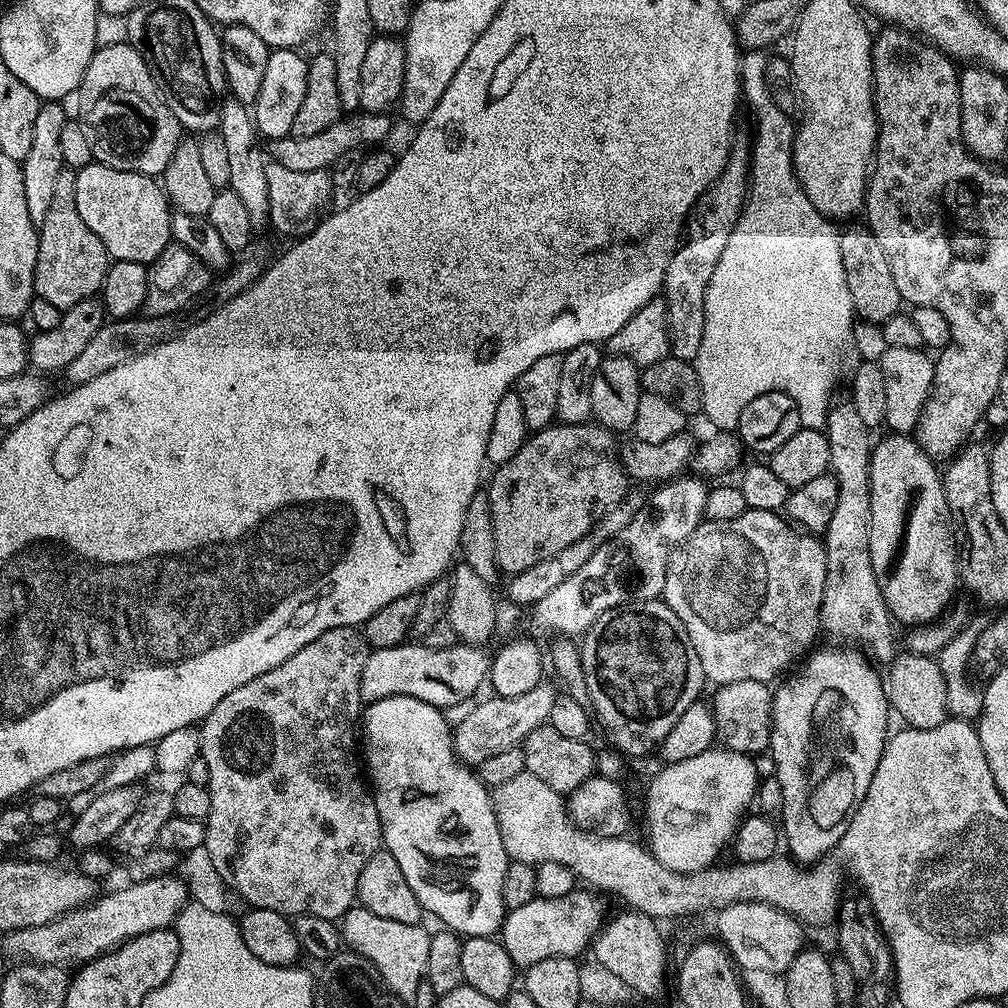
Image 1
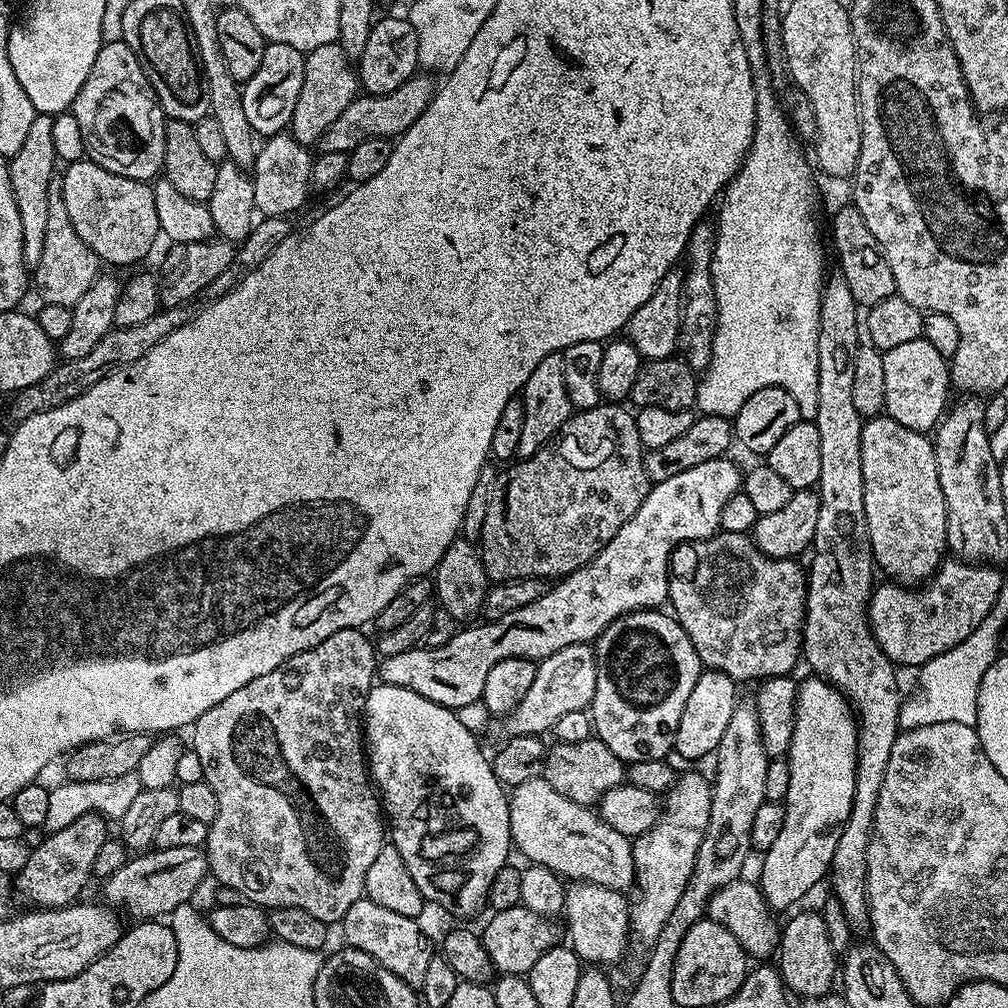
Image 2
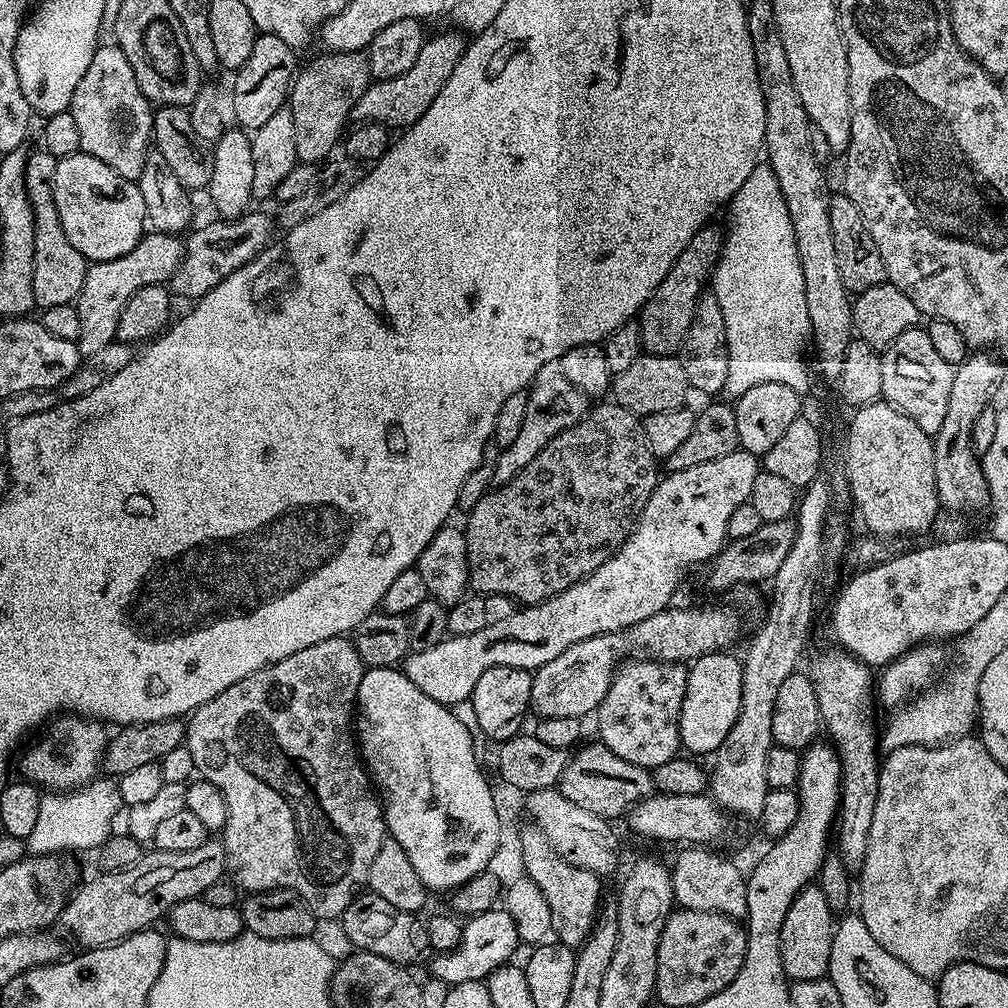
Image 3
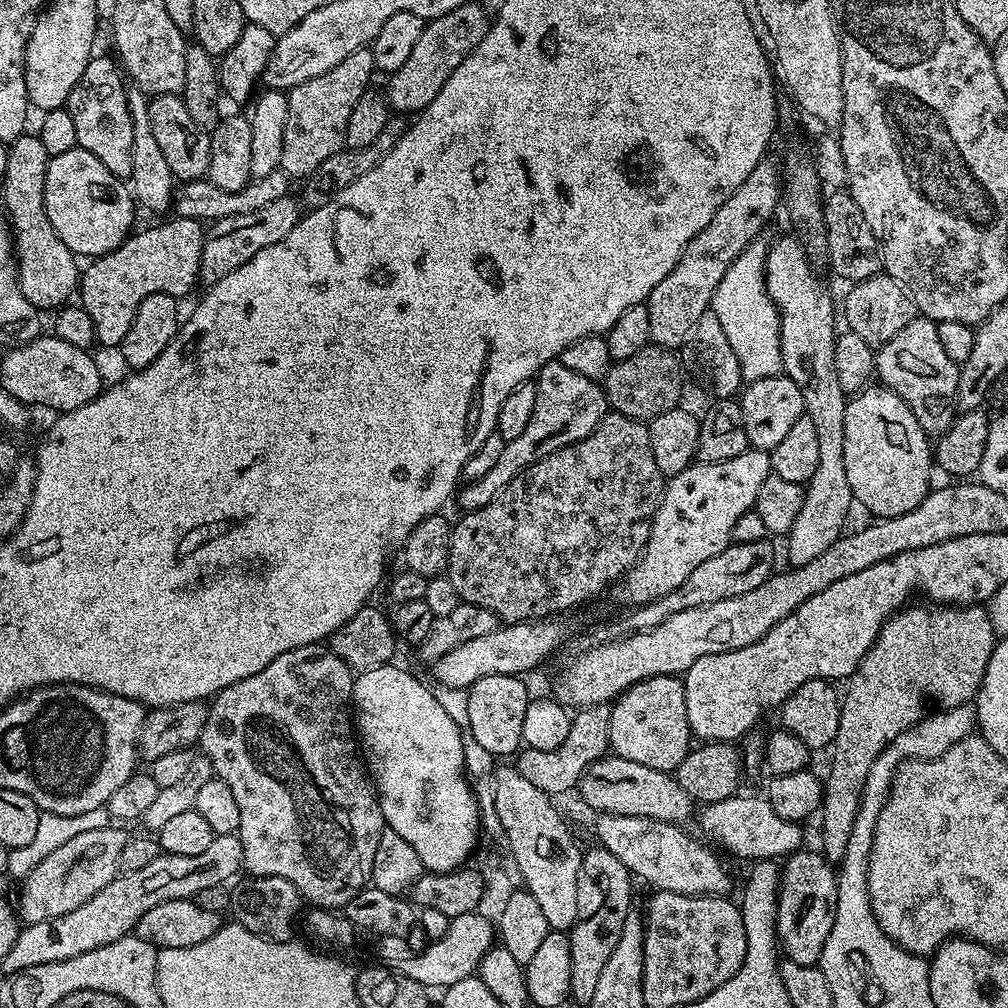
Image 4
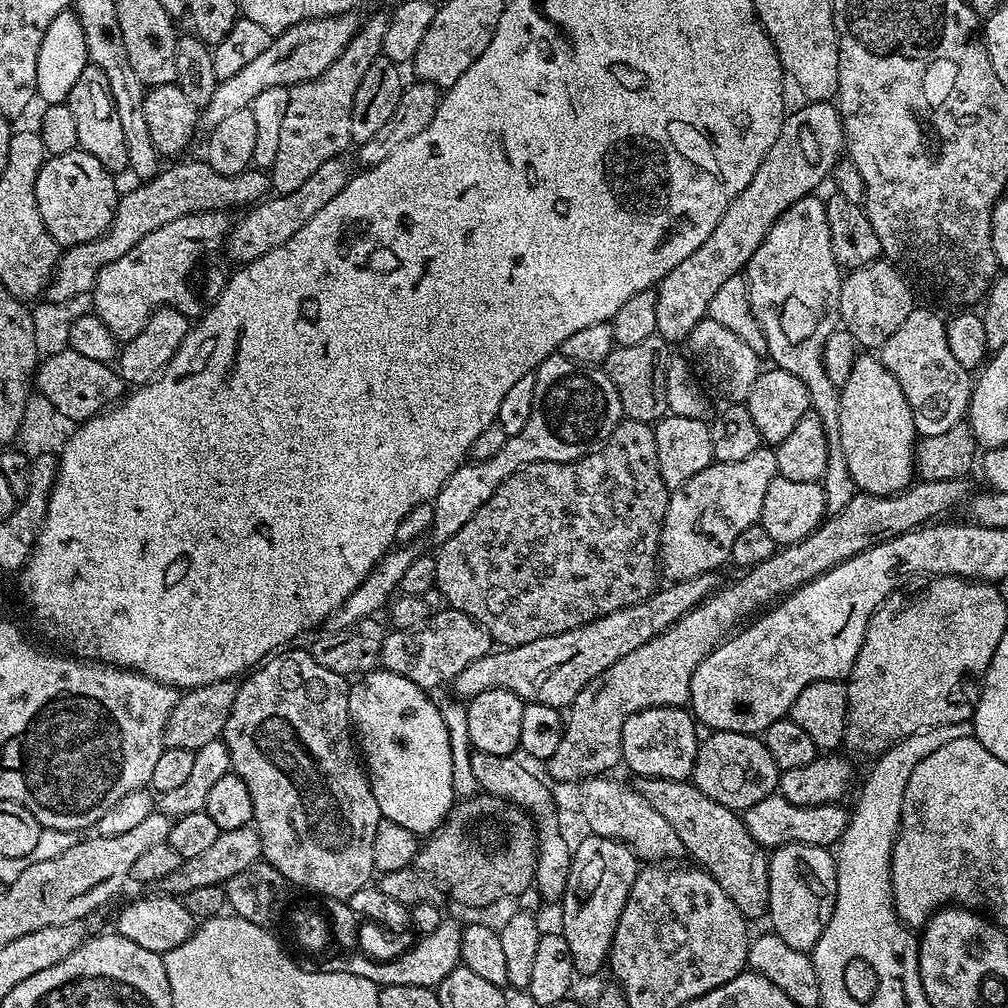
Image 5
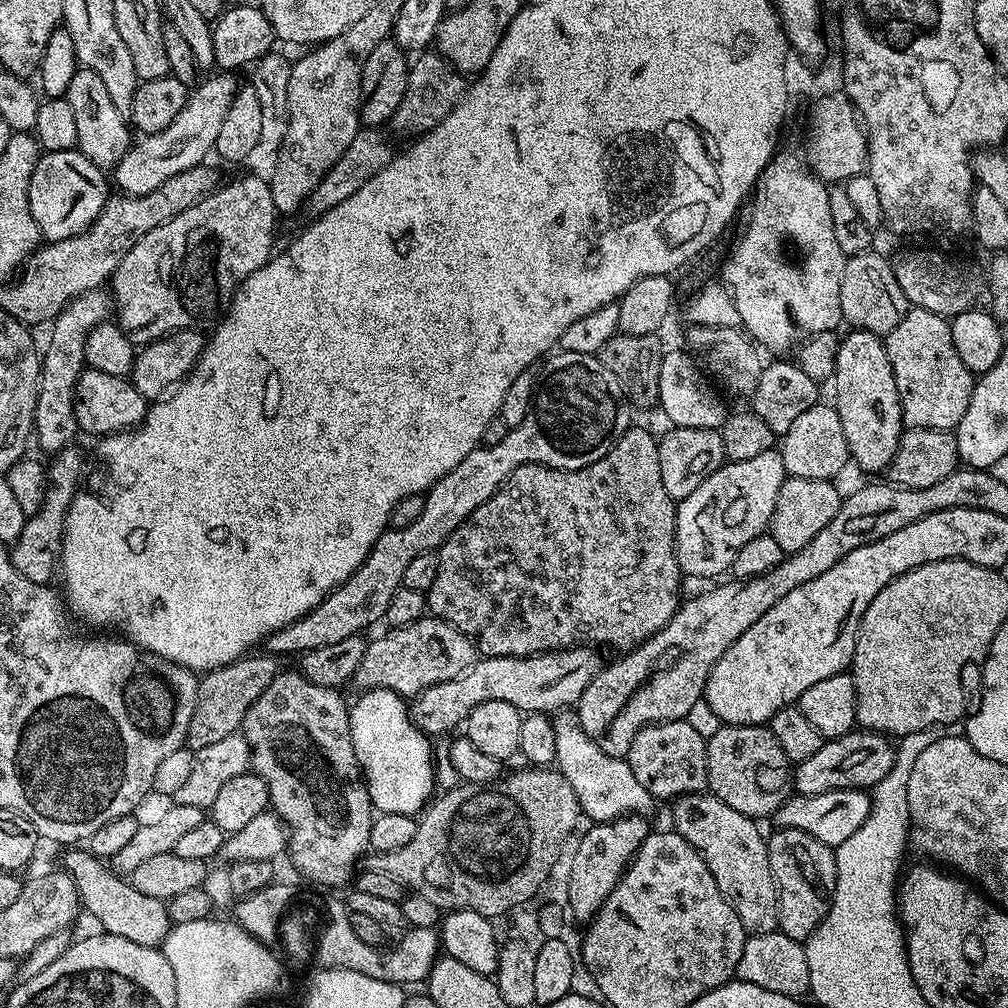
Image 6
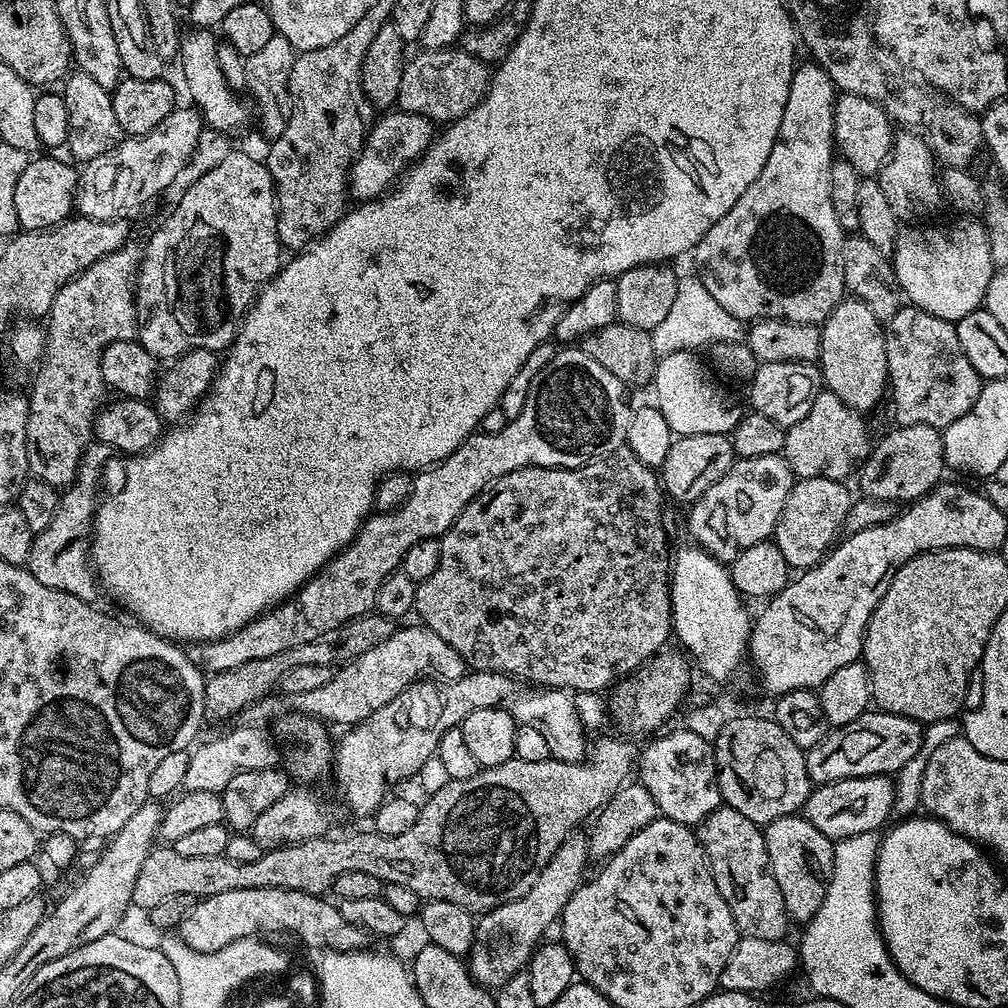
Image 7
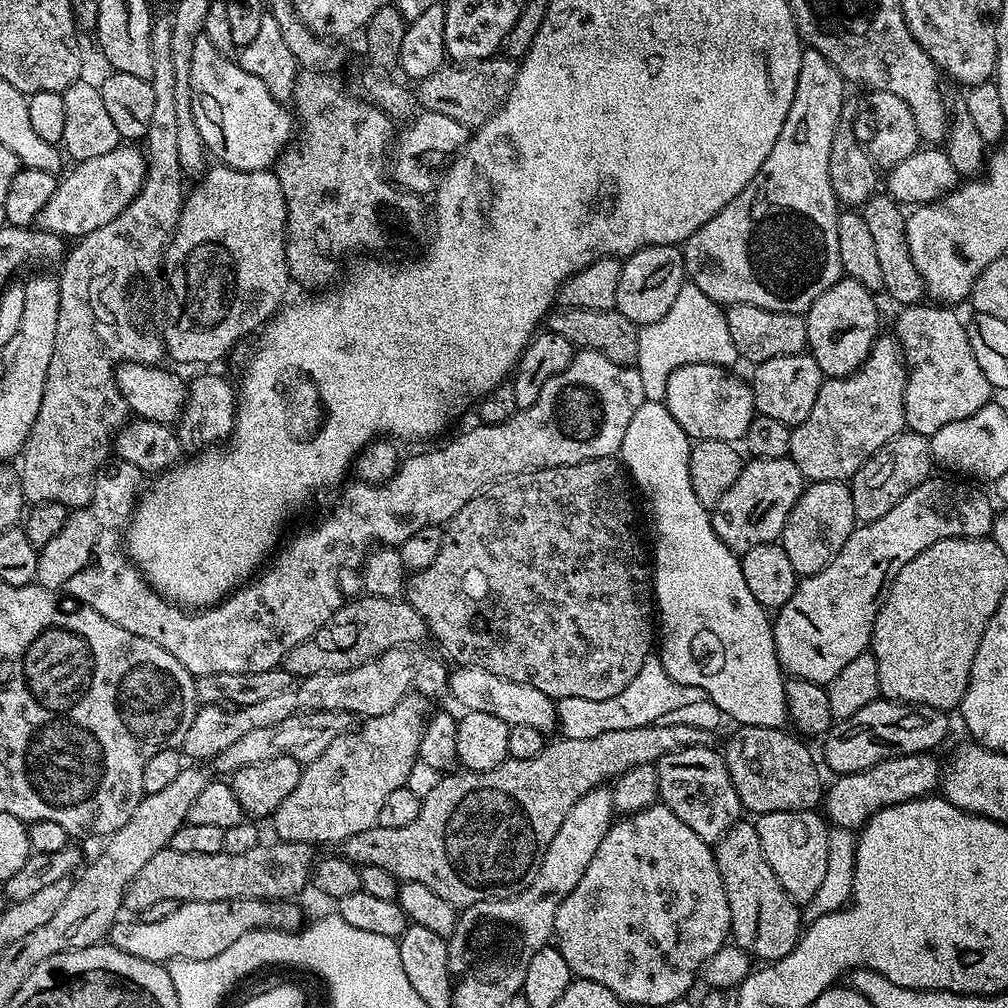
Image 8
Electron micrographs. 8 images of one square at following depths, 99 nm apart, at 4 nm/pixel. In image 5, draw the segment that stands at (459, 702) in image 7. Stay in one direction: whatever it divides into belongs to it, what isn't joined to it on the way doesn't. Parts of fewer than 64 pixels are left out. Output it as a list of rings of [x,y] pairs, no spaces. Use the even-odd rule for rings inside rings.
[[[716,572],[698,574],[694,578],[669,583],[669,588],[661,587],[629,608],[619,608],[589,624],[566,630],[534,642],[526,642],[517,648],[501,647],[488,655],[470,662],[462,674],[454,681],[454,689],[460,698],[471,698],[486,690],[510,690],[525,704],[541,704],[551,708],[567,709],[576,695],[591,680],[598,678],[610,666],[614,666],[626,654],[638,650],[650,638],[662,634],[672,624],[676,624],[690,610],[703,604],[718,587]],[[664,588],[664,589],[663,589]],[[500,651],[500,652],[499,652]]]

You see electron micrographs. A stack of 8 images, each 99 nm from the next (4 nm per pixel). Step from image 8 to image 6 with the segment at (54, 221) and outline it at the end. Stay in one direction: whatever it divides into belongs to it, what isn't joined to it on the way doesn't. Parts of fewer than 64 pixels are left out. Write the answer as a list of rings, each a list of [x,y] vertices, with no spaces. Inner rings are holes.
[[[220,72],[216,75],[204,82],[202,80],[189,93],[186,106],[166,129],[158,134],[143,135],[133,143],[112,172],[121,193],[130,196],[148,194],[174,175],[199,167],[205,161],[203,159],[211,155],[222,130],[222,121],[238,91],[233,73]]]

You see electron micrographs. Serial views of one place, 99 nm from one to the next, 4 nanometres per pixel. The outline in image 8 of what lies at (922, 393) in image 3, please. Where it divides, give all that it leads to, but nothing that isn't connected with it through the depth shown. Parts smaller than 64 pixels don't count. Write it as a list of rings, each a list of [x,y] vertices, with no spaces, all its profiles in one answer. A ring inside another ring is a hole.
[[[921,302],[919,304],[910,304],[899,309],[900,313],[896,316],[896,329],[894,335],[900,341],[900,349],[904,351],[904,365],[908,367],[908,377],[906,378],[906,398],[904,399],[904,422],[909,432],[917,432],[923,436],[931,438],[936,431],[947,426],[950,422],[958,422],[959,419],[970,418],[971,415],[977,414],[978,410],[986,406],[994,395],[994,389],[990,382],[986,382],[986,374],[982,374],[982,370],[978,367],[978,361],[974,359],[974,350],[970,350],[970,338],[965,321],[960,320],[960,316],[956,312],[951,312],[951,307],[941,306],[936,302]]]

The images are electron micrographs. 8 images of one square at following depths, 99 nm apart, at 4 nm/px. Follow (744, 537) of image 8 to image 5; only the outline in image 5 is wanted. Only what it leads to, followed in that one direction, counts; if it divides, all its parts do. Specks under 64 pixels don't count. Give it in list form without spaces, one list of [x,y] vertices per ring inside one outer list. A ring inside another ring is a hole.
[[[762,446],[742,462],[713,462],[702,474],[694,474],[690,482],[669,495],[664,525],[660,531],[659,567],[669,581],[694,578],[698,574],[716,572],[729,563],[738,534],[757,523],[762,514],[762,498],[766,486],[777,475],[776,454]]]

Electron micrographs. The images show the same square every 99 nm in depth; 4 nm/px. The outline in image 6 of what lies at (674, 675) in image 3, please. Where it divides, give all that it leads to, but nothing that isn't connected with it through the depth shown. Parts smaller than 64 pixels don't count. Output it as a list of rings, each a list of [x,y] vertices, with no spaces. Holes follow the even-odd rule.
[[[687,719],[665,720],[662,724],[648,724],[634,738],[626,757],[634,778],[646,786],[657,801],[675,801],[681,796],[703,793],[708,787],[708,746],[706,736]]]

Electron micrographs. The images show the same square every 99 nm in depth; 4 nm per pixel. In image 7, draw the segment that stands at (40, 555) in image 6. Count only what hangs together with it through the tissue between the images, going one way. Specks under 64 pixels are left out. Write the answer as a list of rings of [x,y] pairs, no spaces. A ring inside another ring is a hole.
[[[99,442],[88,445],[84,457],[80,460],[75,479],[59,493],[53,521],[44,530],[33,535],[30,558],[26,565],[28,572],[34,574],[34,578],[38,578],[42,586],[74,594],[74,598],[89,602],[97,599],[96,588],[98,592],[98,577],[90,563],[89,537],[94,532],[98,507],[96,495],[100,492],[100,479],[104,476],[104,467],[107,466],[111,456],[114,456],[114,450],[110,446]]]

